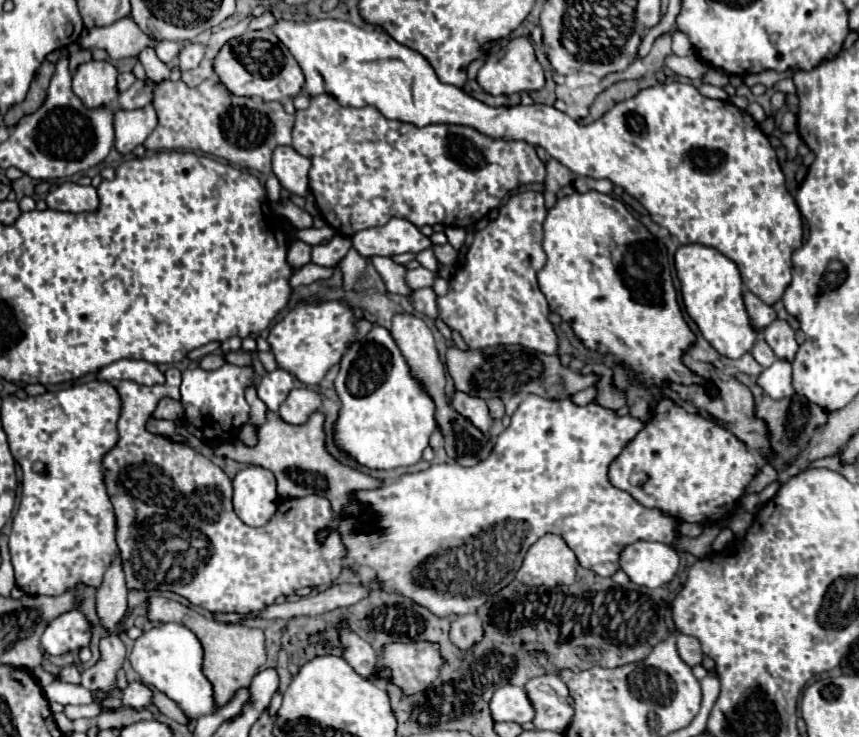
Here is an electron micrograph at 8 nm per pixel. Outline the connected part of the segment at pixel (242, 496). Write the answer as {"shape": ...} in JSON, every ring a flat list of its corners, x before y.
{"shape":[[250,466,236,474,234,512,248,526,264,526,276,512,276,480,274,474,260,466]]}

